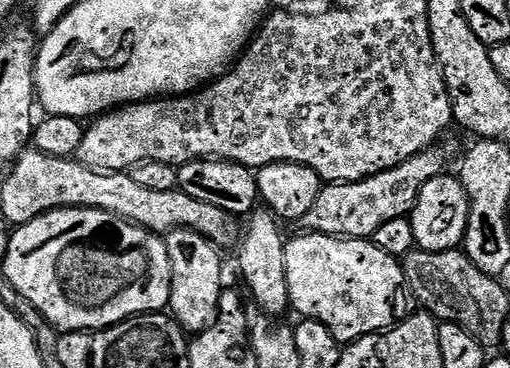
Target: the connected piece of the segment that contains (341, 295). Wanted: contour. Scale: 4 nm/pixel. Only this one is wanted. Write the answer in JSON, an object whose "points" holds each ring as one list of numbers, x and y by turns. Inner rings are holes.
{"points":[[302,235,296,240,288,239,285,250,285,274,289,282,291,308,299,311,300,317,321,322,340,342,354,342,362,336,386,332,388,328,394,328,400,320,407,319,409,289,402,263,396,257,385,254,385,250,381,250,367,238]]}

